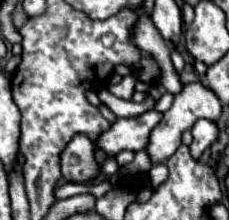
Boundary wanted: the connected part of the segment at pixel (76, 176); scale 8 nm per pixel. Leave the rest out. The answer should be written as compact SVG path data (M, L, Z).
M76 135L60 155L62 177L66 181L86 181L100 175L100 165L94 159L94 145L84 135Z

